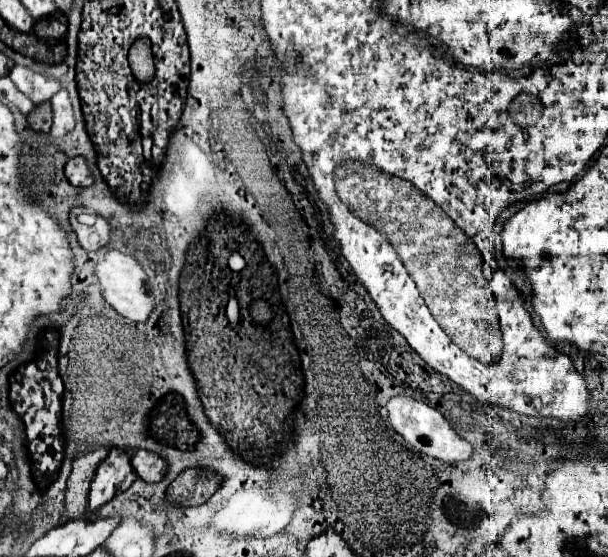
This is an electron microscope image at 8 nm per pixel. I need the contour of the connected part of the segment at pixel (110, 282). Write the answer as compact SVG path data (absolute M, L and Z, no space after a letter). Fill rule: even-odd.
M107 251L103 255L103 259L99 259L99 263L95 265L95 277L97 283L101 287L101 295L103 299L123 317L131 319L131 321L145 321L149 317L149 313L153 311L153 301L151 295L145 289L145 271L141 269L141 265L129 257L123 255L119 251Z

